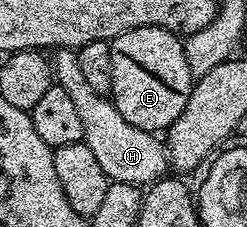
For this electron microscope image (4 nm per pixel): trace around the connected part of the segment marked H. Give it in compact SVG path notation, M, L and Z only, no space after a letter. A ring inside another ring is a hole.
M58 49L55 56L57 61L55 57L52 66L56 84L61 85L63 91L67 91L67 96L71 98L71 103L83 122L84 143L91 147L99 167L103 167L110 182L122 181L128 185L145 187L166 176L171 165L166 142L156 133L148 133L127 123L127 119L119 115L109 97L99 95L99 91L95 91L87 84L76 49Z

